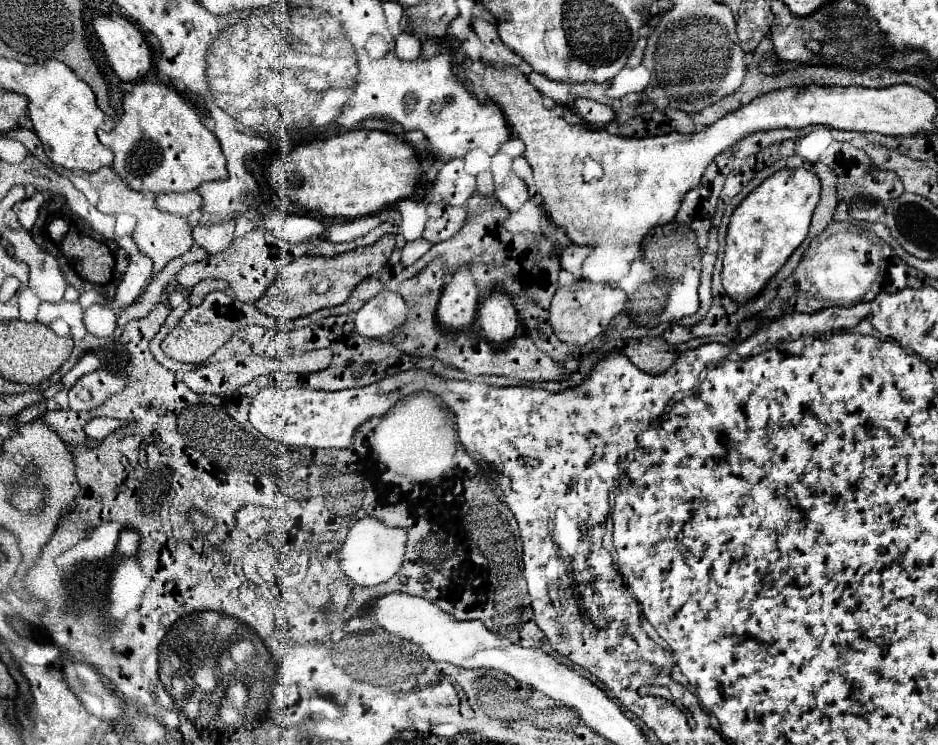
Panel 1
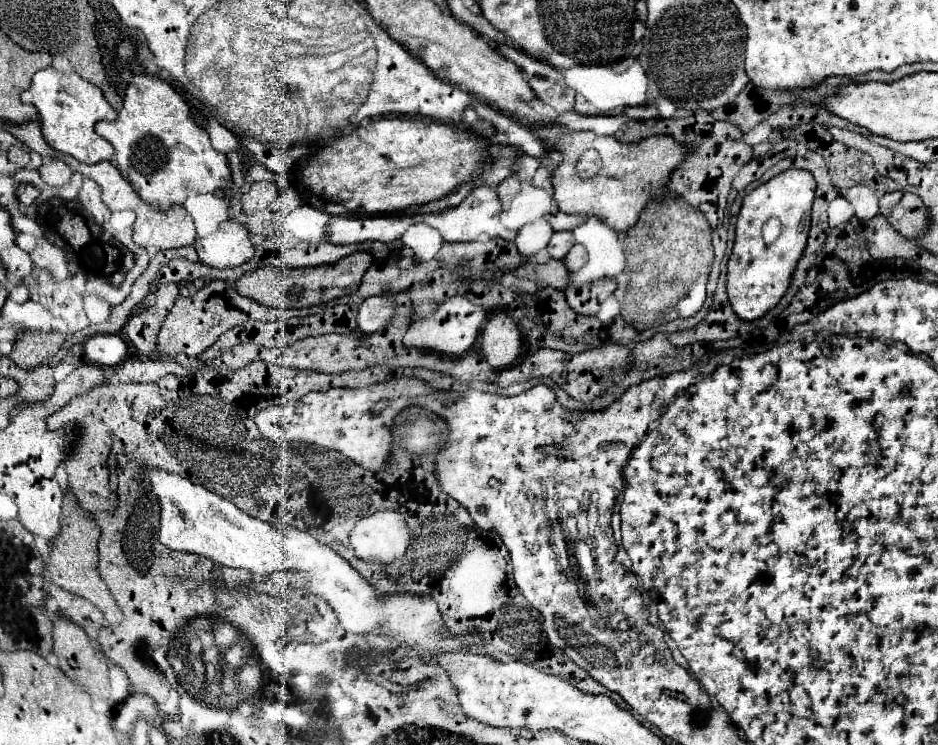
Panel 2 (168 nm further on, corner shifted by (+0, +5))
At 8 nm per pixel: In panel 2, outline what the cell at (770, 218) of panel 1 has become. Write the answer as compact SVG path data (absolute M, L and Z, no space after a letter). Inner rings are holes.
M787 169L745 195L737 215L733 253L727 263L727 295L733 311L741 319L759 319L785 295L793 269L807 243L813 199L815 179L805 169ZM769 217L777 217L781 221L781 235L775 243L765 245L761 237L761 225Z

